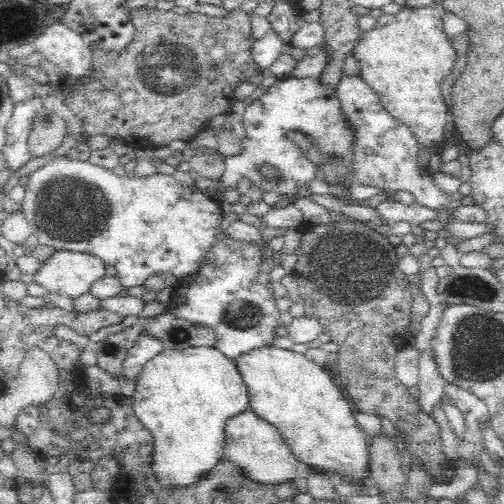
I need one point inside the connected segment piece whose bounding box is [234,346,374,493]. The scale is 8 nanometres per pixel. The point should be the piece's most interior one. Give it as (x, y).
(301, 399)

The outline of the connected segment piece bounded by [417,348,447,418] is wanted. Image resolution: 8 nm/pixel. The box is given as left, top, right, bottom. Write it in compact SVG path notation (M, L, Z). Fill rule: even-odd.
M432 351L419 357L420 376L417 384L418 387L418 408L432 418L436 404L440 403L444 396L447 382L444 382L438 374L434 364Z

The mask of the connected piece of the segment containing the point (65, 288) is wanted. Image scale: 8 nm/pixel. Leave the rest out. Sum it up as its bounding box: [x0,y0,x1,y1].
[34,250,107,299]

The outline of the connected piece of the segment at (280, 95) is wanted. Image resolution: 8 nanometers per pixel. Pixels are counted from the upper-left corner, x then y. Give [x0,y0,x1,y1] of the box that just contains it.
[211,77,356,203]

